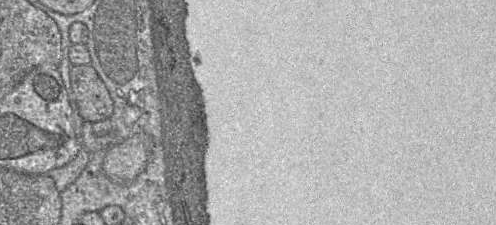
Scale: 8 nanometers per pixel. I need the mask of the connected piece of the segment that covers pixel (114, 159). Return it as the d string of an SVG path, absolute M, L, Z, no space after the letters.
M138 133L106 149L102 169L114 183L129 184L144 169L152 151L152 140Z

